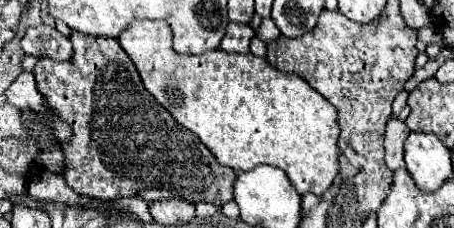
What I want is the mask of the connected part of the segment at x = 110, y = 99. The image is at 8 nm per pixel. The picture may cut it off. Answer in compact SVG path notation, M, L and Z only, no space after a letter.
M72 31L70 41L74 47L72 57L64 63L38 57L34 77L46 107L72 129L72 137L60 143L64 155L62 175L72 191L98 201L134 197L144 189L172 189L176 197L192 203L208 201L214 205L224 205L232 199L236 173L218 165L202 141L192 131L178 125L174 117L160 103L156 103L156 99L144 89L134 63L124 53L116 37Z

